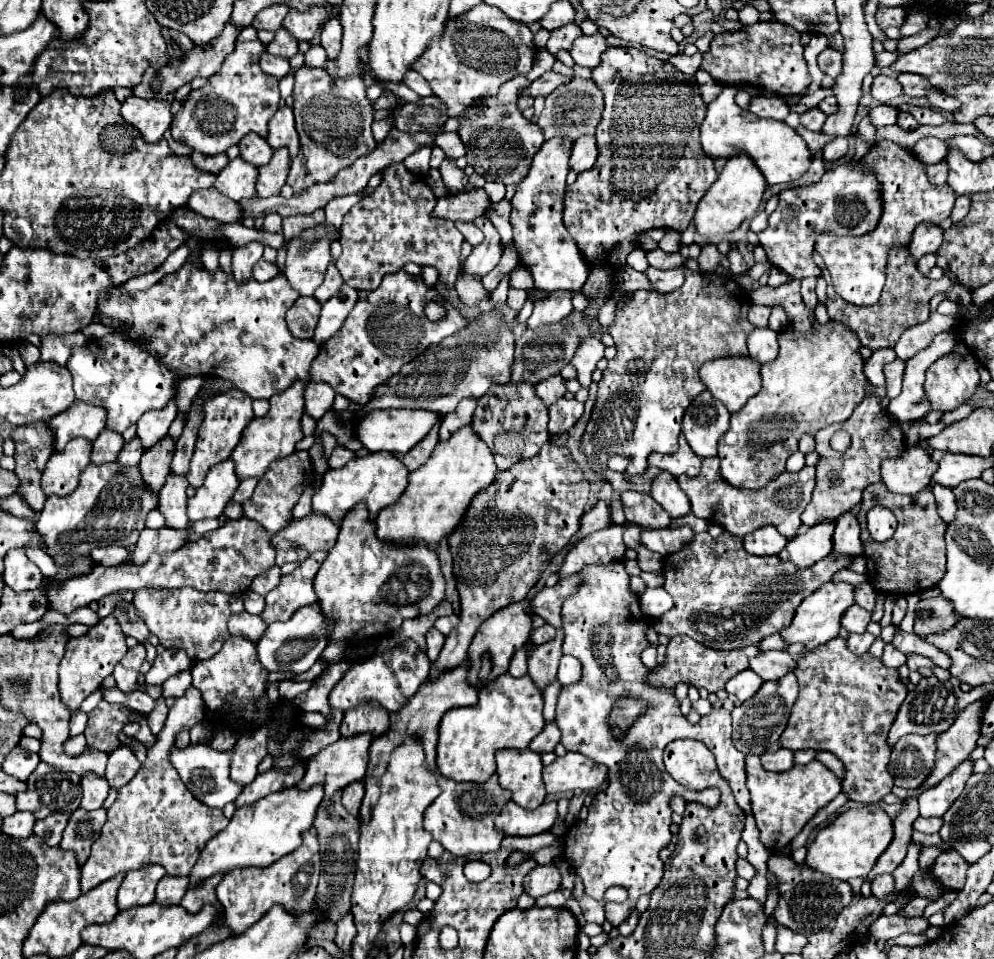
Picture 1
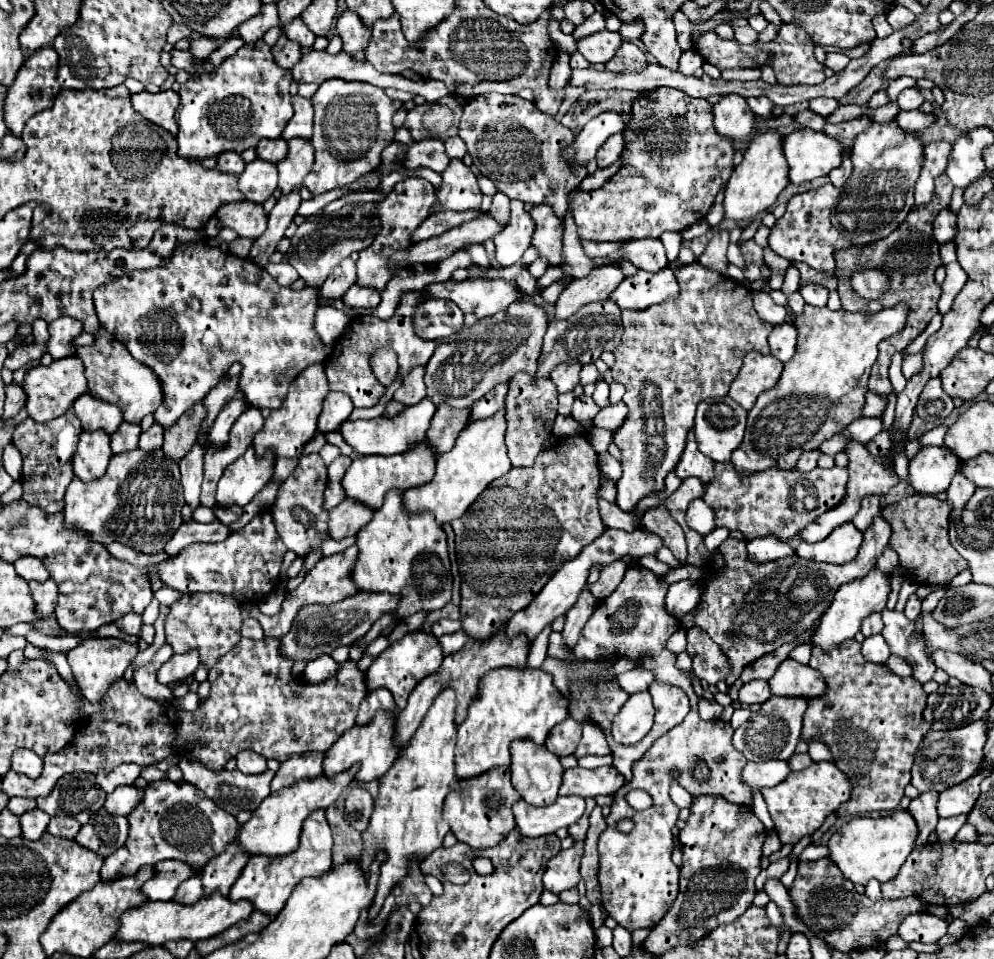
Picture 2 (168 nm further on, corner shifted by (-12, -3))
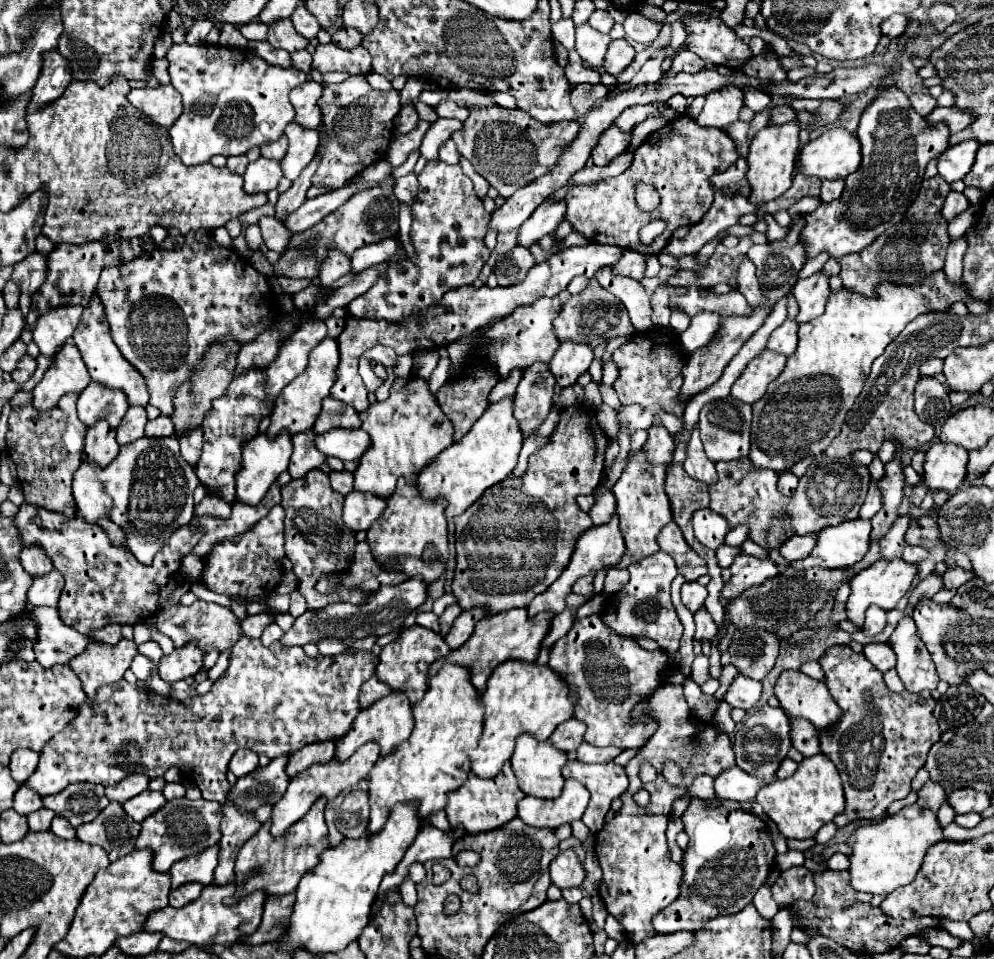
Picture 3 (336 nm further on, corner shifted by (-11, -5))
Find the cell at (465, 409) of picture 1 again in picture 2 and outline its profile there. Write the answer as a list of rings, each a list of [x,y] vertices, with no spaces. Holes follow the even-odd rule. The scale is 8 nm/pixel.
[[[507,383],[505,385],[497,385],[493,391],[483,395],[483,399],[473,403],[469,421],[487,419],[487,417],[495,415],[499,409],[503,409],[503,405],[505,405],[505,391],[507,391]]]

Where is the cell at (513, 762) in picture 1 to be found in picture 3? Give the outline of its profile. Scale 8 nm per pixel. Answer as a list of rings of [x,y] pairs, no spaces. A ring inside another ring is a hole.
[[[524,733],[516,739],[516,749],[514,749],[514,755],[512,755],[510,761],[512,761],[512,769],[516,773],[516,779],[520,783],[520,789],[526,795],[534,795],[534,797],[540,797],[540,799],[560,797],[562,785],[564,785],[560,769],[568,761],[564,751],[556,749],[550,741],[538,741],[534,735]]]

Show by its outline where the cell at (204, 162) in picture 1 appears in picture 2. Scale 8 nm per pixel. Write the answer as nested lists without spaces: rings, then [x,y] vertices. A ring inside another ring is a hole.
[[[229,151],[229,153],[221,153],[221,155],[217,155],[217,169],[219,169],[219,171],[239,175],[239,173],[243,171],[243,167],[245,167],[245,161],[241,159],[239,153]]]

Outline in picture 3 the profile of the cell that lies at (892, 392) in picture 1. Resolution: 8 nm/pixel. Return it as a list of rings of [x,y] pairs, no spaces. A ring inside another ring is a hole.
[[[928,359],[926,363],[920,365],[920,373],[922,375],[938,375],[942,373],[942,359]]]

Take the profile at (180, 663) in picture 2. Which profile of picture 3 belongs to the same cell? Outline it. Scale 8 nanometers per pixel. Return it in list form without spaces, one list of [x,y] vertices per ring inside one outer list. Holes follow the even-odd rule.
[[[190,641],[184,647],[174,649],[170,655],[164,655],[158,667],[158,673],[164,681],[174,683],[186,677],[194,677],[204,661],[204,651],[198,649],[194,641]]]

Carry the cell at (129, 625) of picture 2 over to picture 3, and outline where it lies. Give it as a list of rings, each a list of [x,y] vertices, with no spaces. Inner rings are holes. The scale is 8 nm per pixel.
[[[108,625],[108,629],[96,629],[92,633],[88,633],[88,637],[92,641],[98,641],[98,643],[108,643],[108,645],[116,645],[120,639],[122,639],[122,633],[120,633],[122,625]]]

